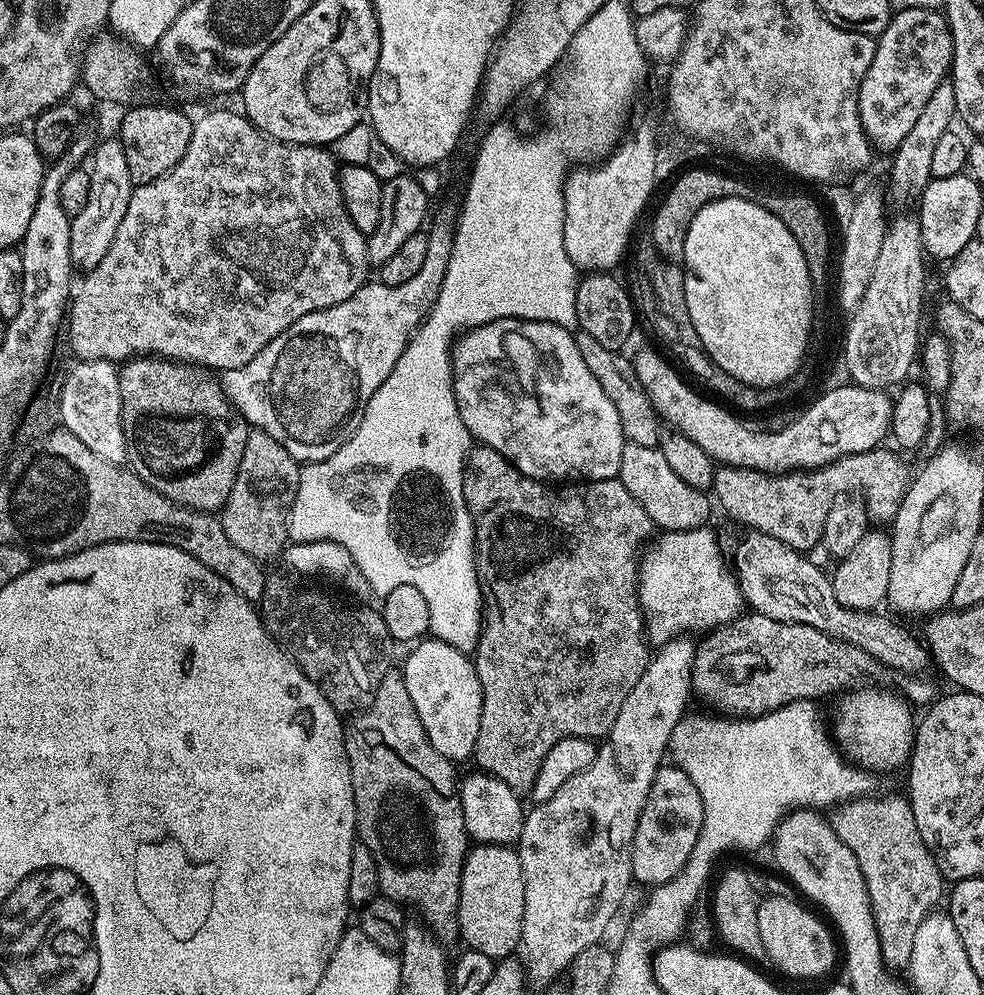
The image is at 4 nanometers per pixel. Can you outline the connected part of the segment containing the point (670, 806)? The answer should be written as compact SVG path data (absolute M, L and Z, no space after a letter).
M665 763L658 770L658 774L654 778L654 782L650 786L650 794L646 798L646 806L640 815L638 822L638 830L634 834L634 846L632 847L632 879L637 885L648 884L647 886L655 886L658 884L665 884L670 882L682 870L682 866L686 866L686 858L690 858L690 850L694 850L694 842L698 842L700 831L702 830L702 797L698 795L698 789L694 787L694 782L690 782L690 778L680 768L676 767L675 763Z

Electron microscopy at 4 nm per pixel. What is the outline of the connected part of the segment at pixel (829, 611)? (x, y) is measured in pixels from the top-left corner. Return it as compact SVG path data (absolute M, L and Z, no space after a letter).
M751 530L743 533L736 548L734 571L745 605L751 611L778 622L794 622L802 626L814 626L822 634L830 634L839 640L850 642L874 657L881 665L886 664L900 674L924 674L929 671L930 657L927 647L916 640L888 616L879 611L859 612L850 610L834 598L834 586L829 573L823 572L805 553L778 542L761 532Z

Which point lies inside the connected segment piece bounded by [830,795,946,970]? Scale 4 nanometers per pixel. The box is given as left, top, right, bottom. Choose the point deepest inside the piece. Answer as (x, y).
(904, 883)

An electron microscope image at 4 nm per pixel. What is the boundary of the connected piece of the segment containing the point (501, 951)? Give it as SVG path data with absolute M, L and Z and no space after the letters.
M476 844L469 847L468 856L464 859L462 882L460 883L460 901L456 911L458 936L465 940L467 947L474 952L489 956L492 961L499 962L511 957L512 952L521 947L522 918L526 906L526 882L522 878L522 862L519 851L507 844Z

